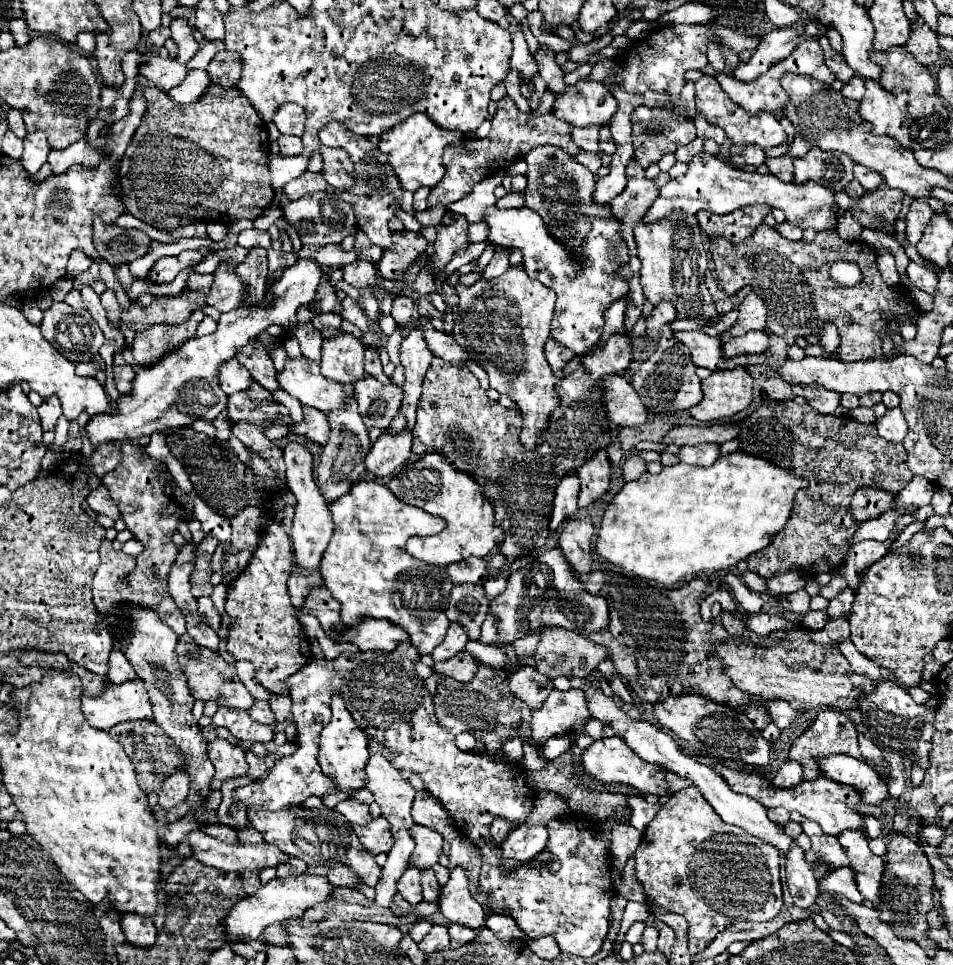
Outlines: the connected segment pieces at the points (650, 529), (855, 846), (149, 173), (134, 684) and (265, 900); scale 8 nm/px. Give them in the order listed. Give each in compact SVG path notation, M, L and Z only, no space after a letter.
M736 450L720 456L712 466L688 466L674 464L664 468L658 476L644 474L636 482L626 482L622 490L606 506L600 536L596 540L596 552L620 566L624 572L636 574L646 580L654 580L672 588L680 578L698 574L702 570L728 570L750 554L760 552L772 544L772 538L786 526L794 494L806 488L808 482L776 466L764 458Z
M860 830L842 832L838 836L838 842L850 858L848 868L852 868L854 872L858 892L866 900L876 904L880 900L880 876L884 868L884 858L872 854L872 850L868 848L866 836Z
M210 84L202 98L192 104L178 104L158 88L144 88L146 112L142 124L132 136L120 160L122 202L126 212L146 224L160 224L162 228L176 228L200 220L232 224L240 218L256 220L274 200L274 188L268 172L268 134L254 112L252 104L238 88L222 90Z
M128 680L124 684L106 684L106 692L96 698L82 698L82 712L86 720L100 730L128 720L154 720L152 702L142 680Z
M286 876L286 878L274 878L268 884L260 886L254 896L248 896L240 900L232 912L226 916L226 934L230 942L236 942L240 936L250 936L258 938L266 926L274 922L284 922L288 918L302 918L302 914L318 904L328 900L334 894L334 886L324 878L324 876Z

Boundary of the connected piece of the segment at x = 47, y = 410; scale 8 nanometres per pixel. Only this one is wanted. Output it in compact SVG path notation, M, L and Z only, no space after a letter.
M50 396L50 400L44 400L44 404L38 408L38 414L40 414L40 420L42 420L44 432L54 430L58 418L62 416L62 406L60 406L58 398Z

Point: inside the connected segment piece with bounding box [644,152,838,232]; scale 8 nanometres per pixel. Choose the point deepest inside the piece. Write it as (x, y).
(709, 183)

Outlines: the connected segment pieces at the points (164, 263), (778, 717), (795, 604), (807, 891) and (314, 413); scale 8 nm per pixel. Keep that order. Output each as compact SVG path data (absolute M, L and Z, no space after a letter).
M196 250L190 252L182 252L180 256L174 258L160 258L148 272L146 280L156 282L156 284L164 284L164 282L172 282L176 278L176 274L184 268L190 268L194 264L198 264L202 260L202 254Z
M766 702L766 712L770 712L770 720L780 730L784 730L788 724L792 724L800 716L800 712L794 712L794 708L782 702Z
M798 590L792 594L784 594L780 596L780 606L784 610L796 612L796 614L808 614L808 604L810 604L810 596L806 594L806 590Z
M792 848L786 858L786 878L790 896L796 906L810 908L816 904L818 880L814 880L812 868L804 862L800 848Z
M304 408L304 420L300 424L290 426L290 434L304 436L310 442L316 442L320 446L326 444L330 432L328 416L316 408Z

